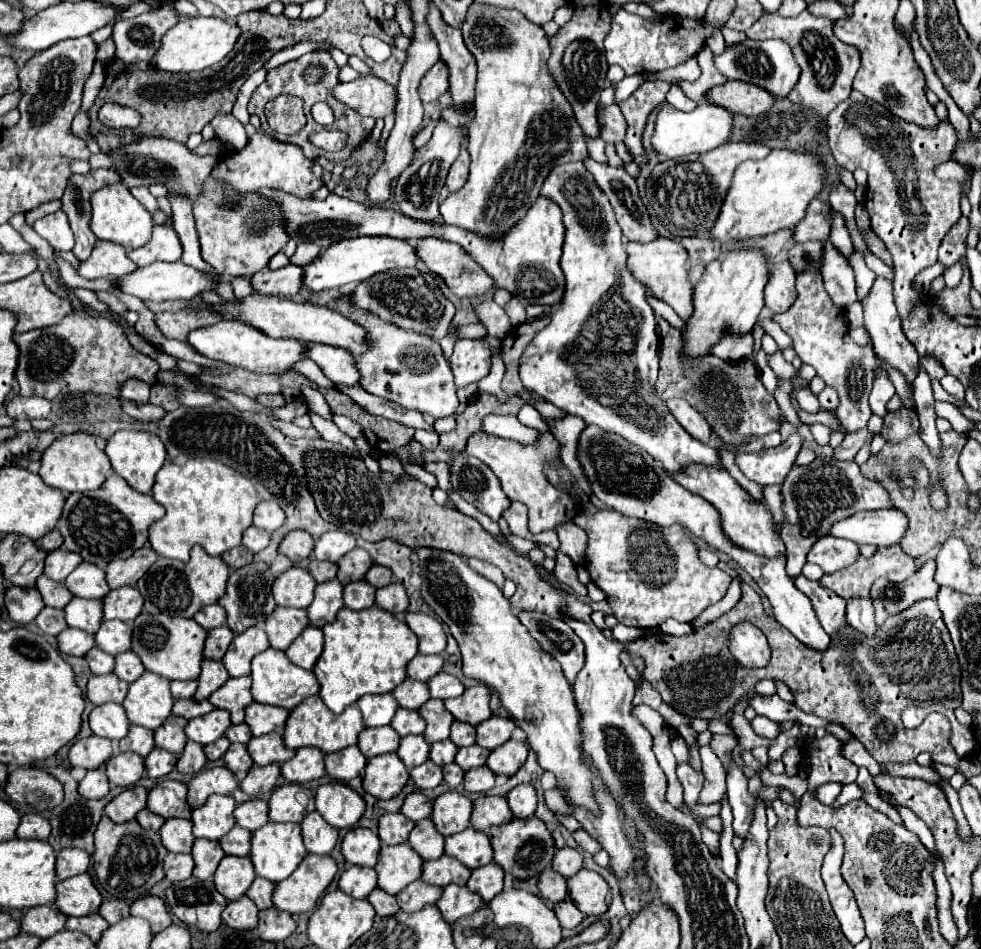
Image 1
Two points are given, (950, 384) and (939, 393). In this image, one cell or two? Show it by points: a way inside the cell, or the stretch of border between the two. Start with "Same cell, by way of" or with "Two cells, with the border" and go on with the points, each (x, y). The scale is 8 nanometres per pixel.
Two cells, with the border (940, 380), (943, 389), (945, 389), (945, 391), (947, 391), (949, 395), (952, 395), (953, 397), (956, 397), (959, 400), (964, 399)

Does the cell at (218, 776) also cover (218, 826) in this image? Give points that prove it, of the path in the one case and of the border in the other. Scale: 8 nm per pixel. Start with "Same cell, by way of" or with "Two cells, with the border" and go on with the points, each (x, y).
Two cells, with the border (192, 810), (202, 807), (211, 795), (219, 794), (232, 796)

